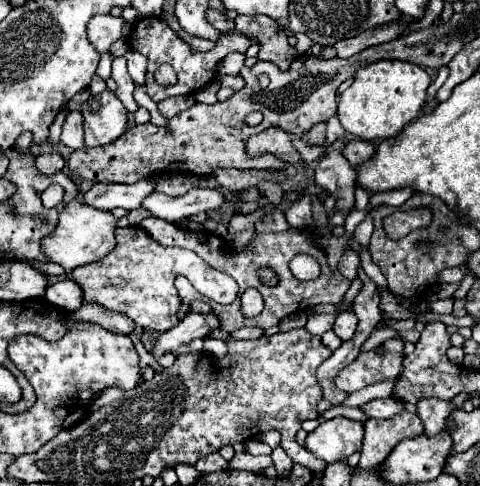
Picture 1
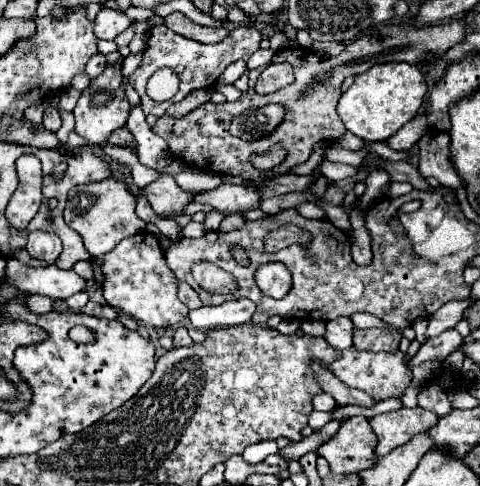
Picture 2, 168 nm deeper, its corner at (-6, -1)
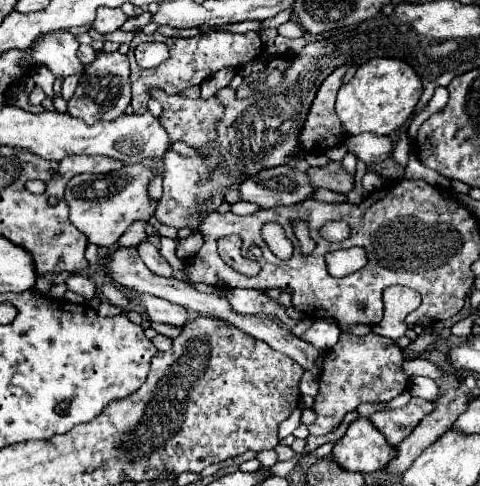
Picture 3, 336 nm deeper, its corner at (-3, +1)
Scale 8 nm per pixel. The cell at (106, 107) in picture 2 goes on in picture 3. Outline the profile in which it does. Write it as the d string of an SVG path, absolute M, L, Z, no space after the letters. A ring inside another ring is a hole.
M101 52L97 60L87 66L79 78L79 86L75 96L69 100L67 112L73 118L81 118L89 126L95 122L113 122L125 114L125 108L131 102L131 88L129 88L129 60L121 52Z

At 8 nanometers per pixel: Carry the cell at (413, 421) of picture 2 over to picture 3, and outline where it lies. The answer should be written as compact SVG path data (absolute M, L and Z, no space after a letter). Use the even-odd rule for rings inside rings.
M411 398L411 402L405 404L403 408L375 412L375 414L371 414L369 420L385 436L389 446L397 446L403 438L407 438L413 432L413 428L427 414L431 414L431 410L433 410L431 402L423 402L423 400L413 400Z

